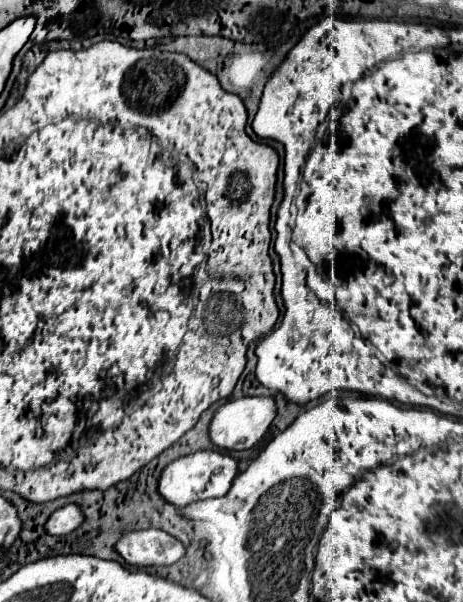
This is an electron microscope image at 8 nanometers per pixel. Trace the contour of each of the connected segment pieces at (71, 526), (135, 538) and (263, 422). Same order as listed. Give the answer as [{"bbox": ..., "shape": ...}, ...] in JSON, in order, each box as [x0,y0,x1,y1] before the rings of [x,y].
[{"bbox":[45,504,83,536],"shape":[[[69,504],[69,506],[55,510],[49,516],[49,520],[45,522],[45,532],[51,536],[65,536],[73,532],[81,522],[83,522],[83,514],[79,512],[75,504]]]},{"bbox":[115,528,185,568],"shape":[[[155,528],[125,532],[119,538],[119,544],[115,544],[115,550],[127,564],[139,566],[139,568],[169,566],[177,562],[185,552],[179,540]]]},{"bbox":[209,396,275,450],"shape":[[[253,396],[253,398],[239,398],[225,402],[219,406],[211,418],[209,426],[209,440],[217,448],[225,450],[249,450],[253,448],[267,432],[269,424],[275,418],[275,402],[267,396]]]}]

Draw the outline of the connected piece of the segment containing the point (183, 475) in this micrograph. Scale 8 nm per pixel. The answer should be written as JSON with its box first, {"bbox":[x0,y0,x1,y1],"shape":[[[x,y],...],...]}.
{"bbox":[159,450,237,508],"shape":[[[201,450],[189,456],[181,456],[171,464],[167,464],[167,468],[163,470],[163,476],[159,476],[159,496],[163,496],[163,500],[167,500],[169,504],[175,504],[181,508],[197,500],[219,498],[227,494],[235,476],[237,476],[237,460],[233,460],[231,456],[219,454],[215,450]]]}

